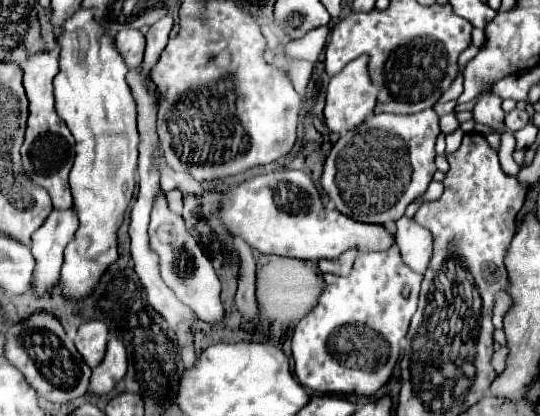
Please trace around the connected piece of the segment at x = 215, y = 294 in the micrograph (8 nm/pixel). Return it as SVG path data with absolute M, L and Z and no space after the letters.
M159 192L151 210L149 222L149 246L159 256L159 272L163 282L175 292L175 296L193 308L193 312L203 322L221 322L225 318L225 308L221 304L221 282L209 262L209 258L201 252L197 240L187 234L185 222L181 216L173 214L167 208L165 192Z

